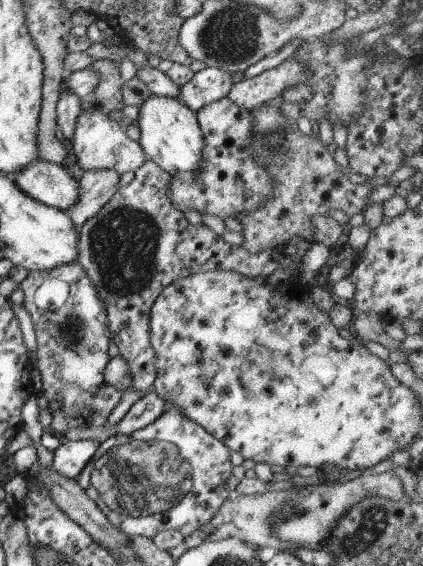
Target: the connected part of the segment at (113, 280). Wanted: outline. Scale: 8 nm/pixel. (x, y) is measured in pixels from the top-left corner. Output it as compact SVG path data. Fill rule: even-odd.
M145 161L142 166L139 166L137 170L134 171L134 178L127 184L127 186L121 186L118 190L113 194L113 197L110 198L109 202L107 202L94 216L91 216L88 220L85 220L85 223L80 227L78 232L78 261L81 264L83 270L85 270L87 278L93 287L97 290L98 295L105 302L105 311L106 311L106 324L107 328L110 329L110 340L115 343L117 346L117 350L119 351L119 355L125 360L125 363L128 366L128 372L131 376L130 386L128 387L128 391L133 392L141 392L141 394L145 395L152 387L152 383L155 379L154 372L154 353L150 348L150 344L148 342L148 315L150 314L150 309L152 303L155 302L159 292L166 288L171 282L178 280L179 278L184 278L199 272L206 271L234 271L235 273L245 274L246 276L264 276L267 278L273 271L280 267L288 267L291 269L295 269L295 272L298 271L299 263L293 263L290 259L275 253L274 251L264 251L258 253L255 256L251 256L248 253L245 253L241 246L232 246L230 244L225 243L221 237L217 237L211 230L204 225L192 226L185 220L184 214L181 213L174 204L170 202L168 195L168 185L170 184L170 177L162 172L153 162Z

